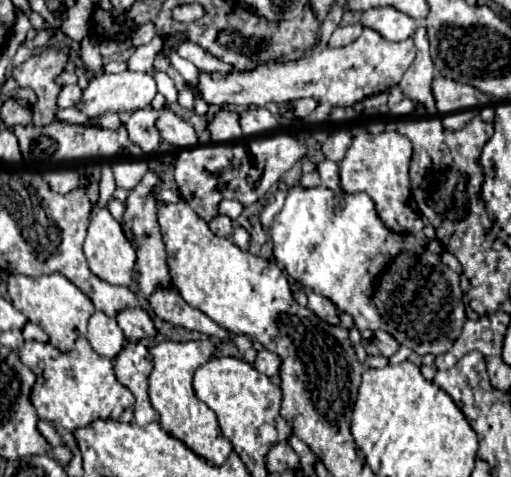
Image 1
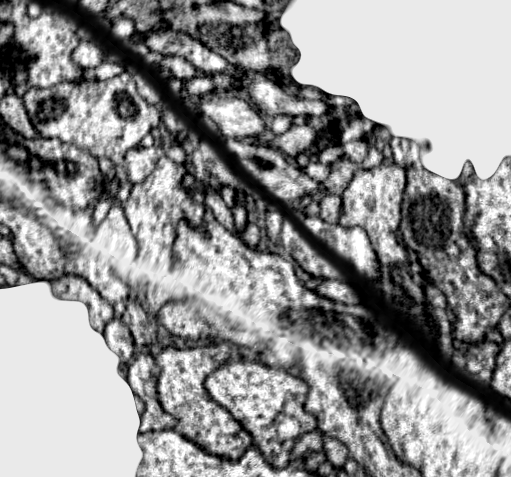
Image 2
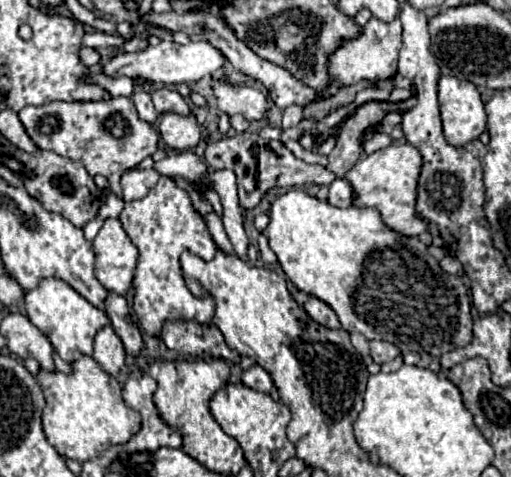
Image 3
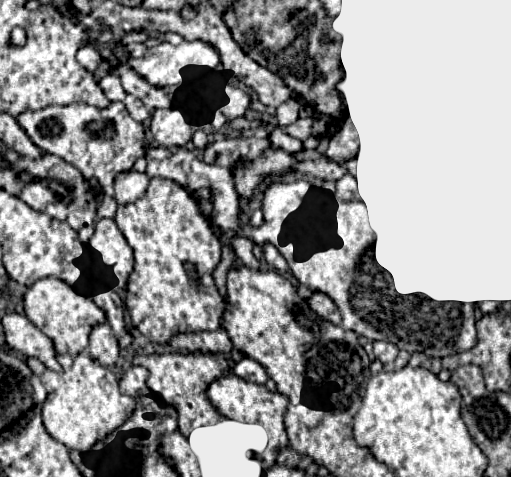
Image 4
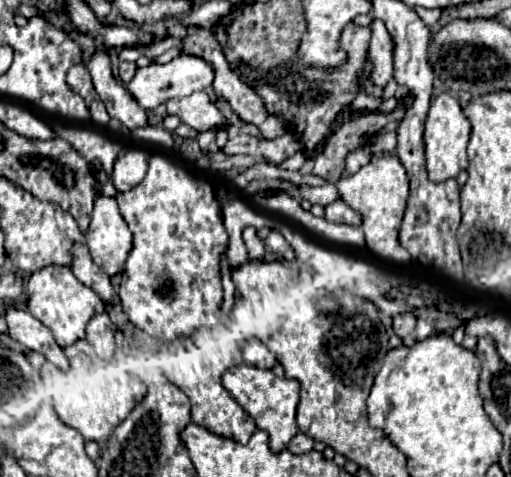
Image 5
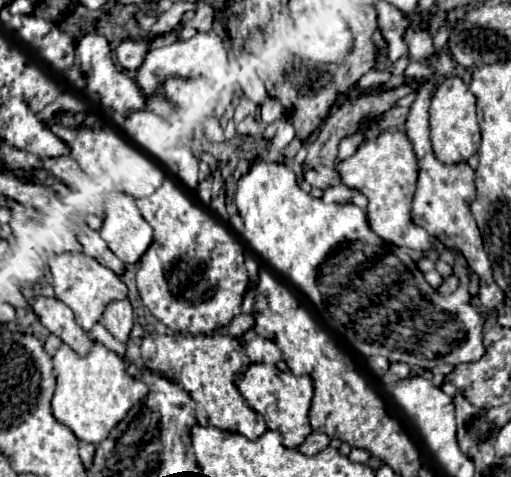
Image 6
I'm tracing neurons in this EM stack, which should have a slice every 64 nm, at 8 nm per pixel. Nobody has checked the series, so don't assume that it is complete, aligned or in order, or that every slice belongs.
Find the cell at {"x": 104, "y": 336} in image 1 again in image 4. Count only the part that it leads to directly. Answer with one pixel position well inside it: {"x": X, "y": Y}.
{"x": 104, "y": 347}

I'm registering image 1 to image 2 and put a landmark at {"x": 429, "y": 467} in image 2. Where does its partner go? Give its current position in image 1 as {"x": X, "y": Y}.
{"x": 403, "y": 471}

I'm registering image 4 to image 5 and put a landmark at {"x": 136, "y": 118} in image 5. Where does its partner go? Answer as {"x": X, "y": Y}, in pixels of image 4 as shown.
{"x": 152, "y": 93}

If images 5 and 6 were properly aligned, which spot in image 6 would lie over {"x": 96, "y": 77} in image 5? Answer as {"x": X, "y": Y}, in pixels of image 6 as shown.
{"x": 87, "y": 70}

